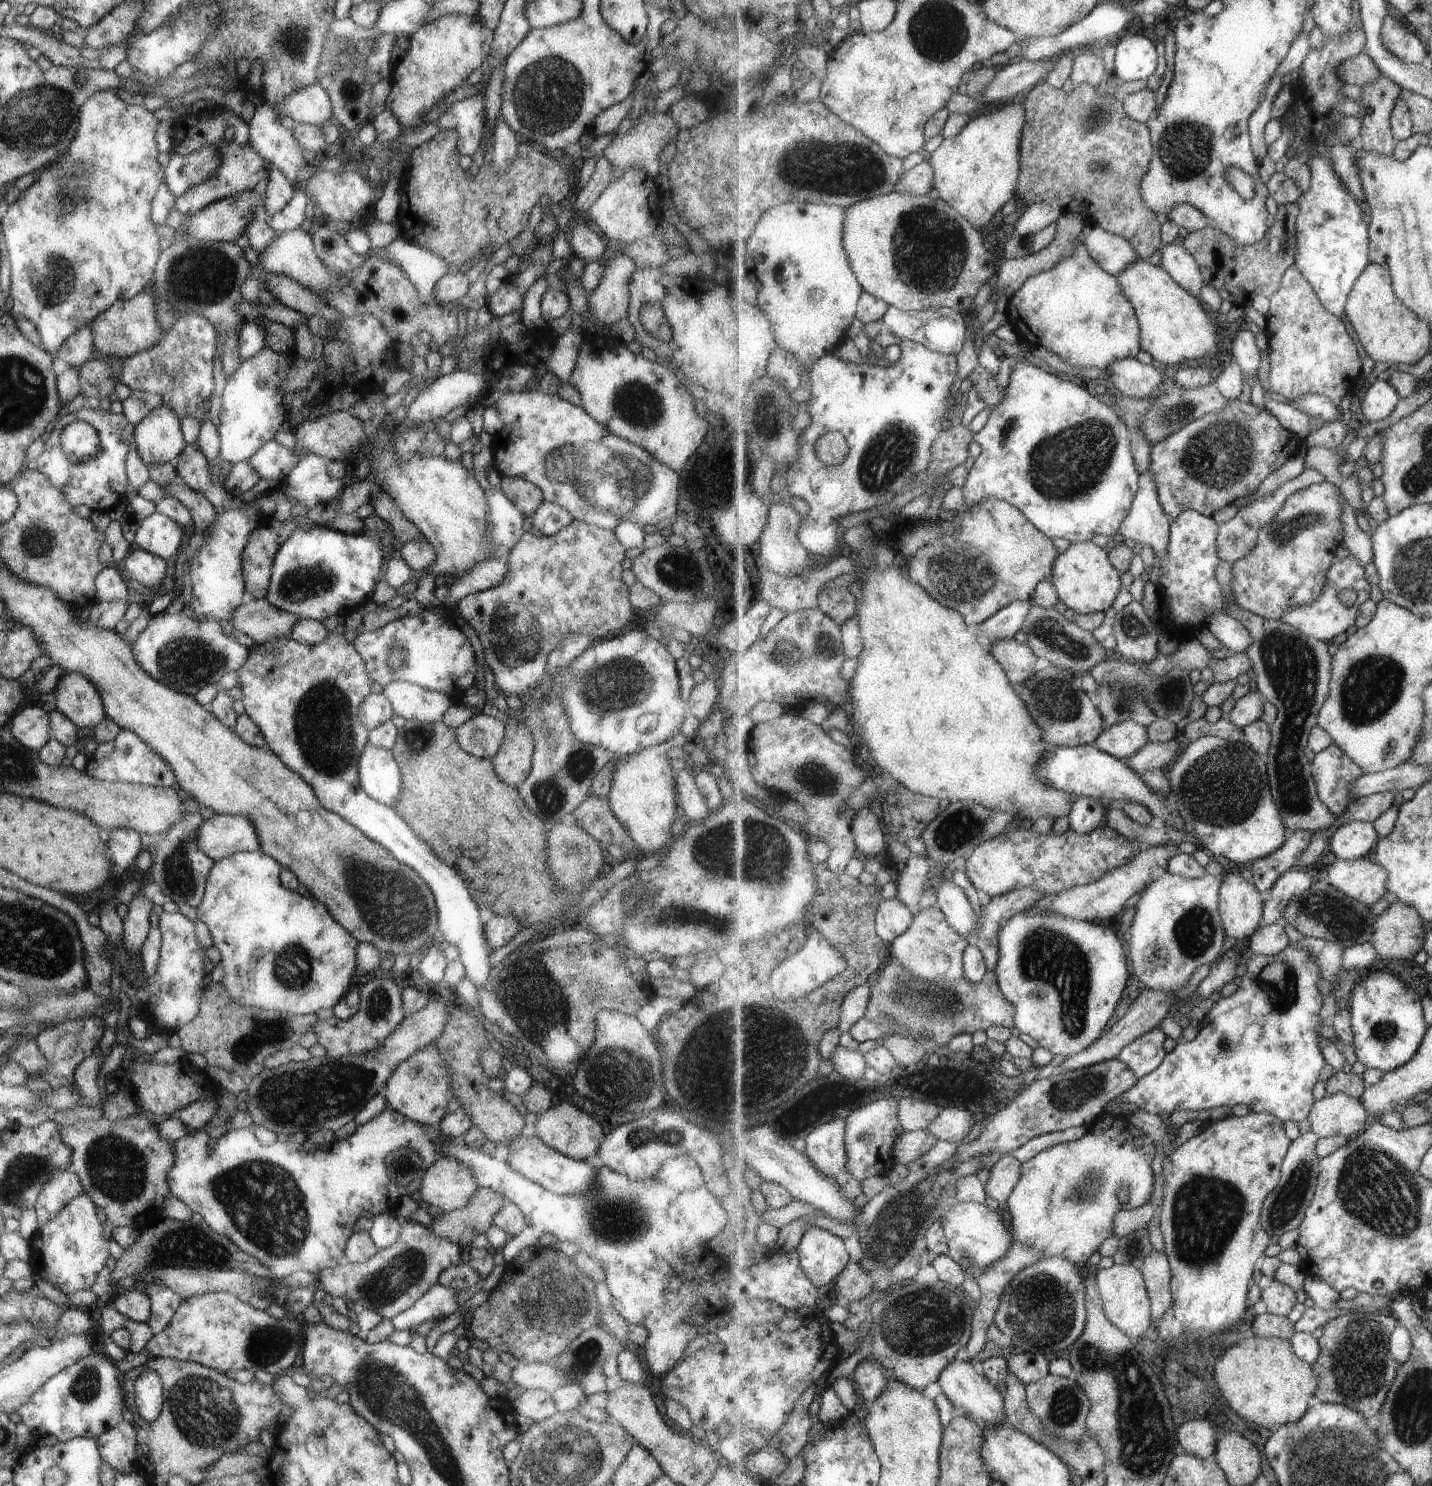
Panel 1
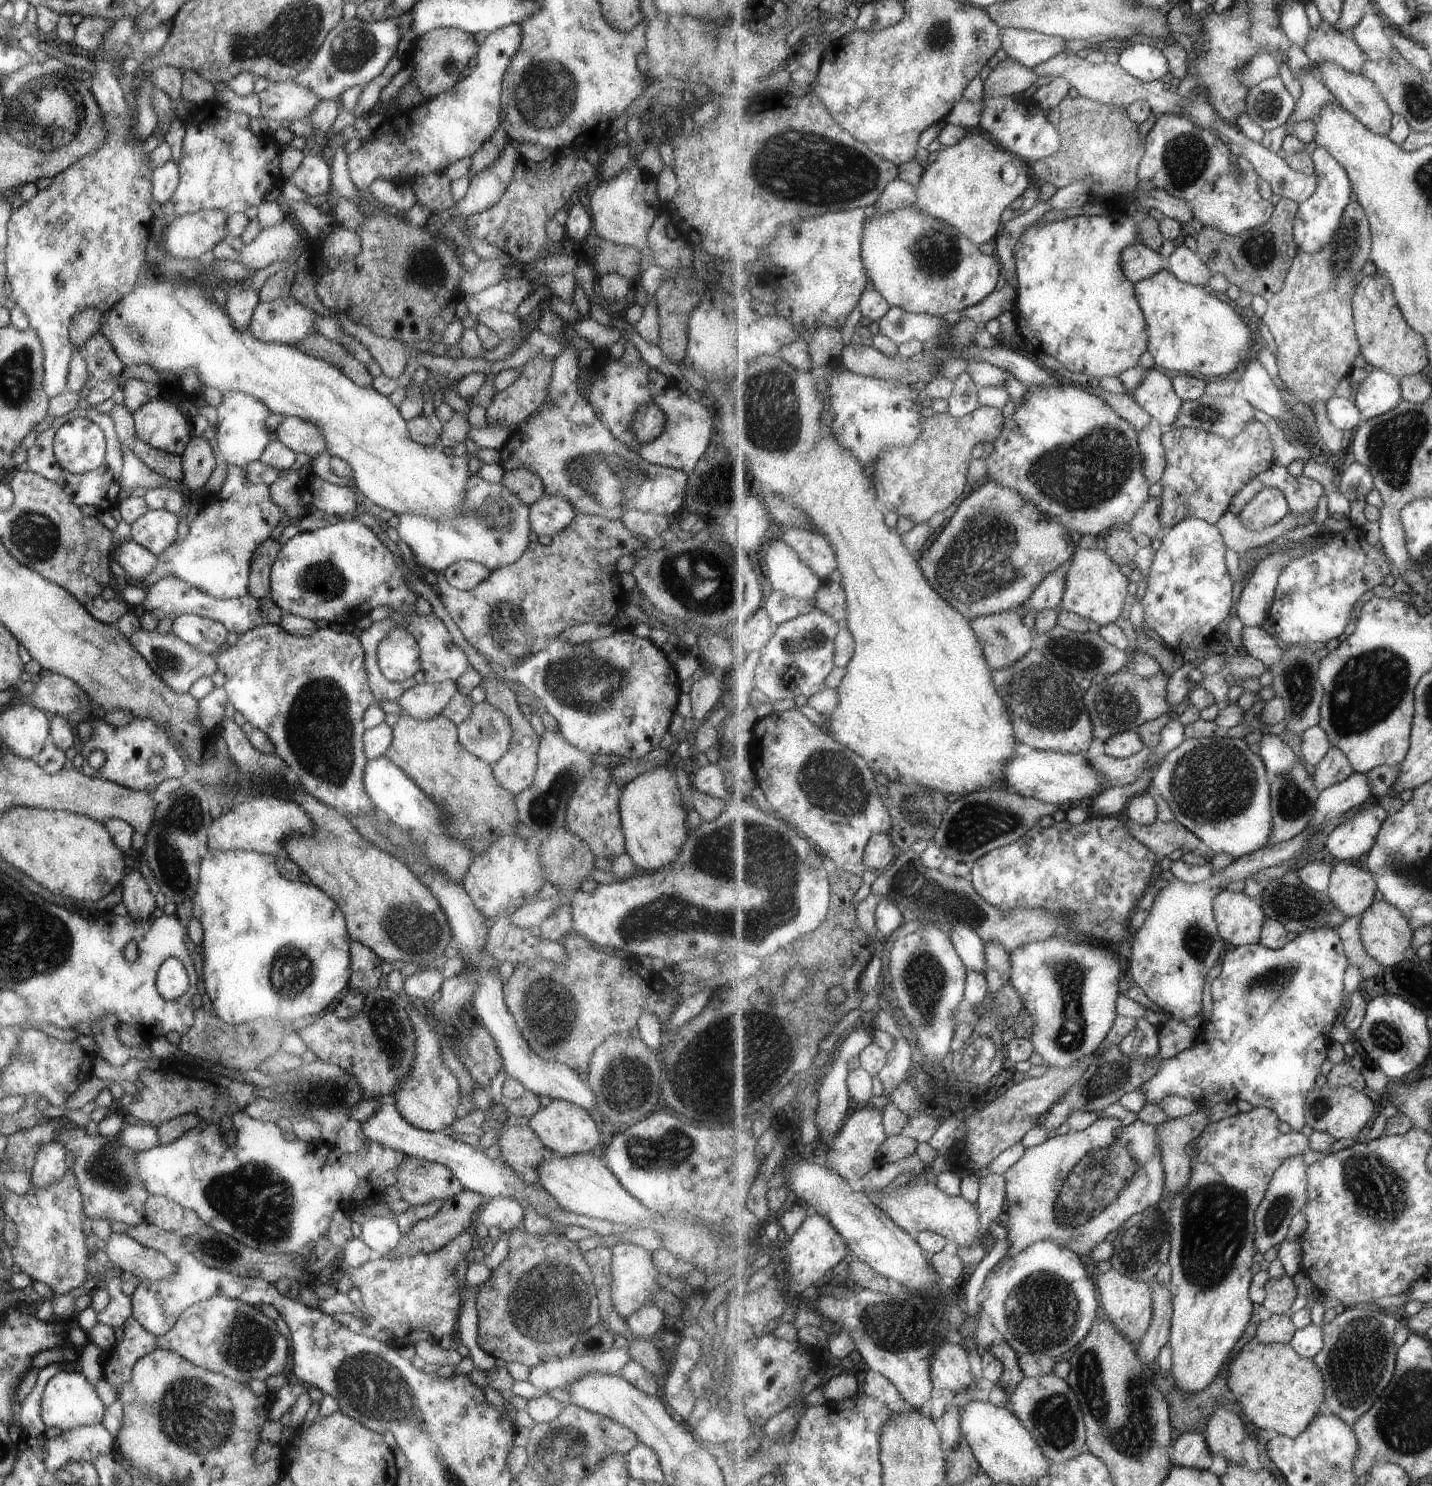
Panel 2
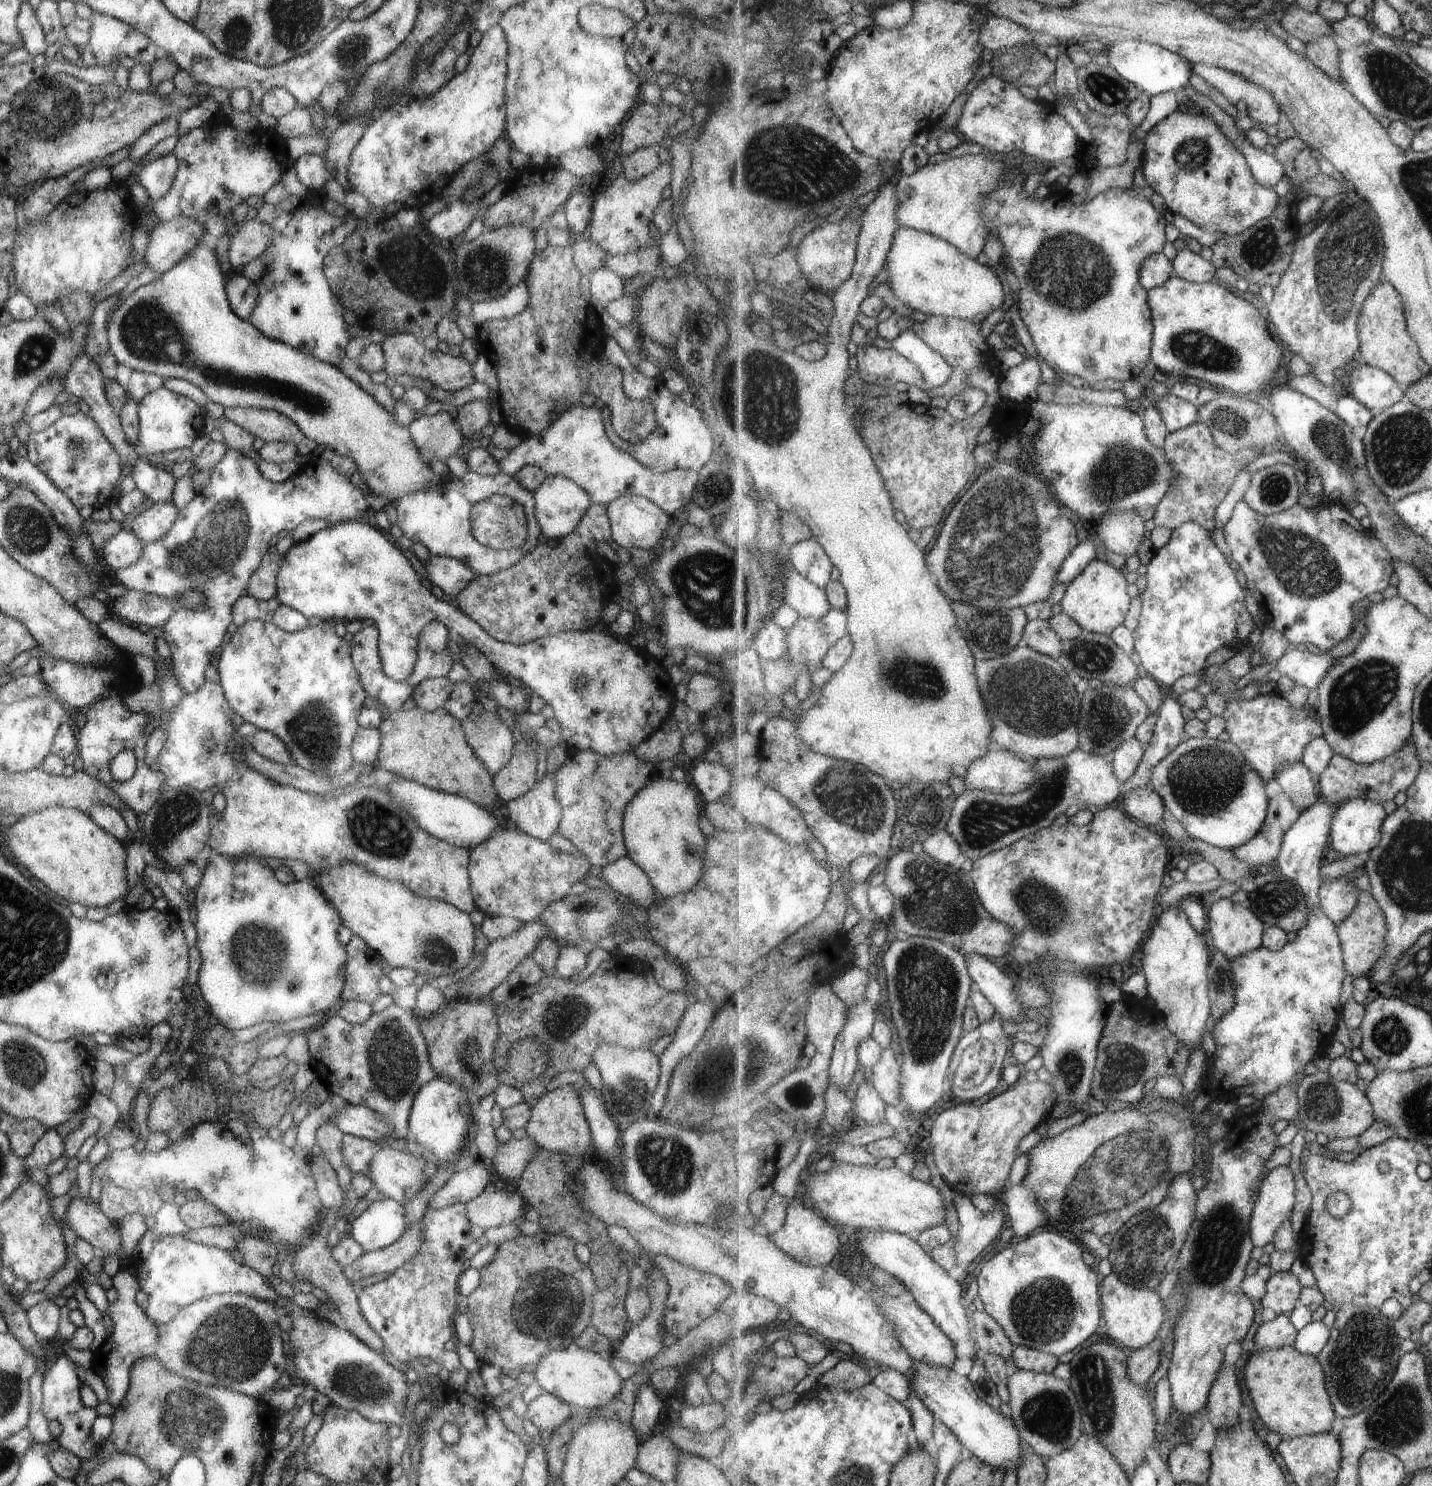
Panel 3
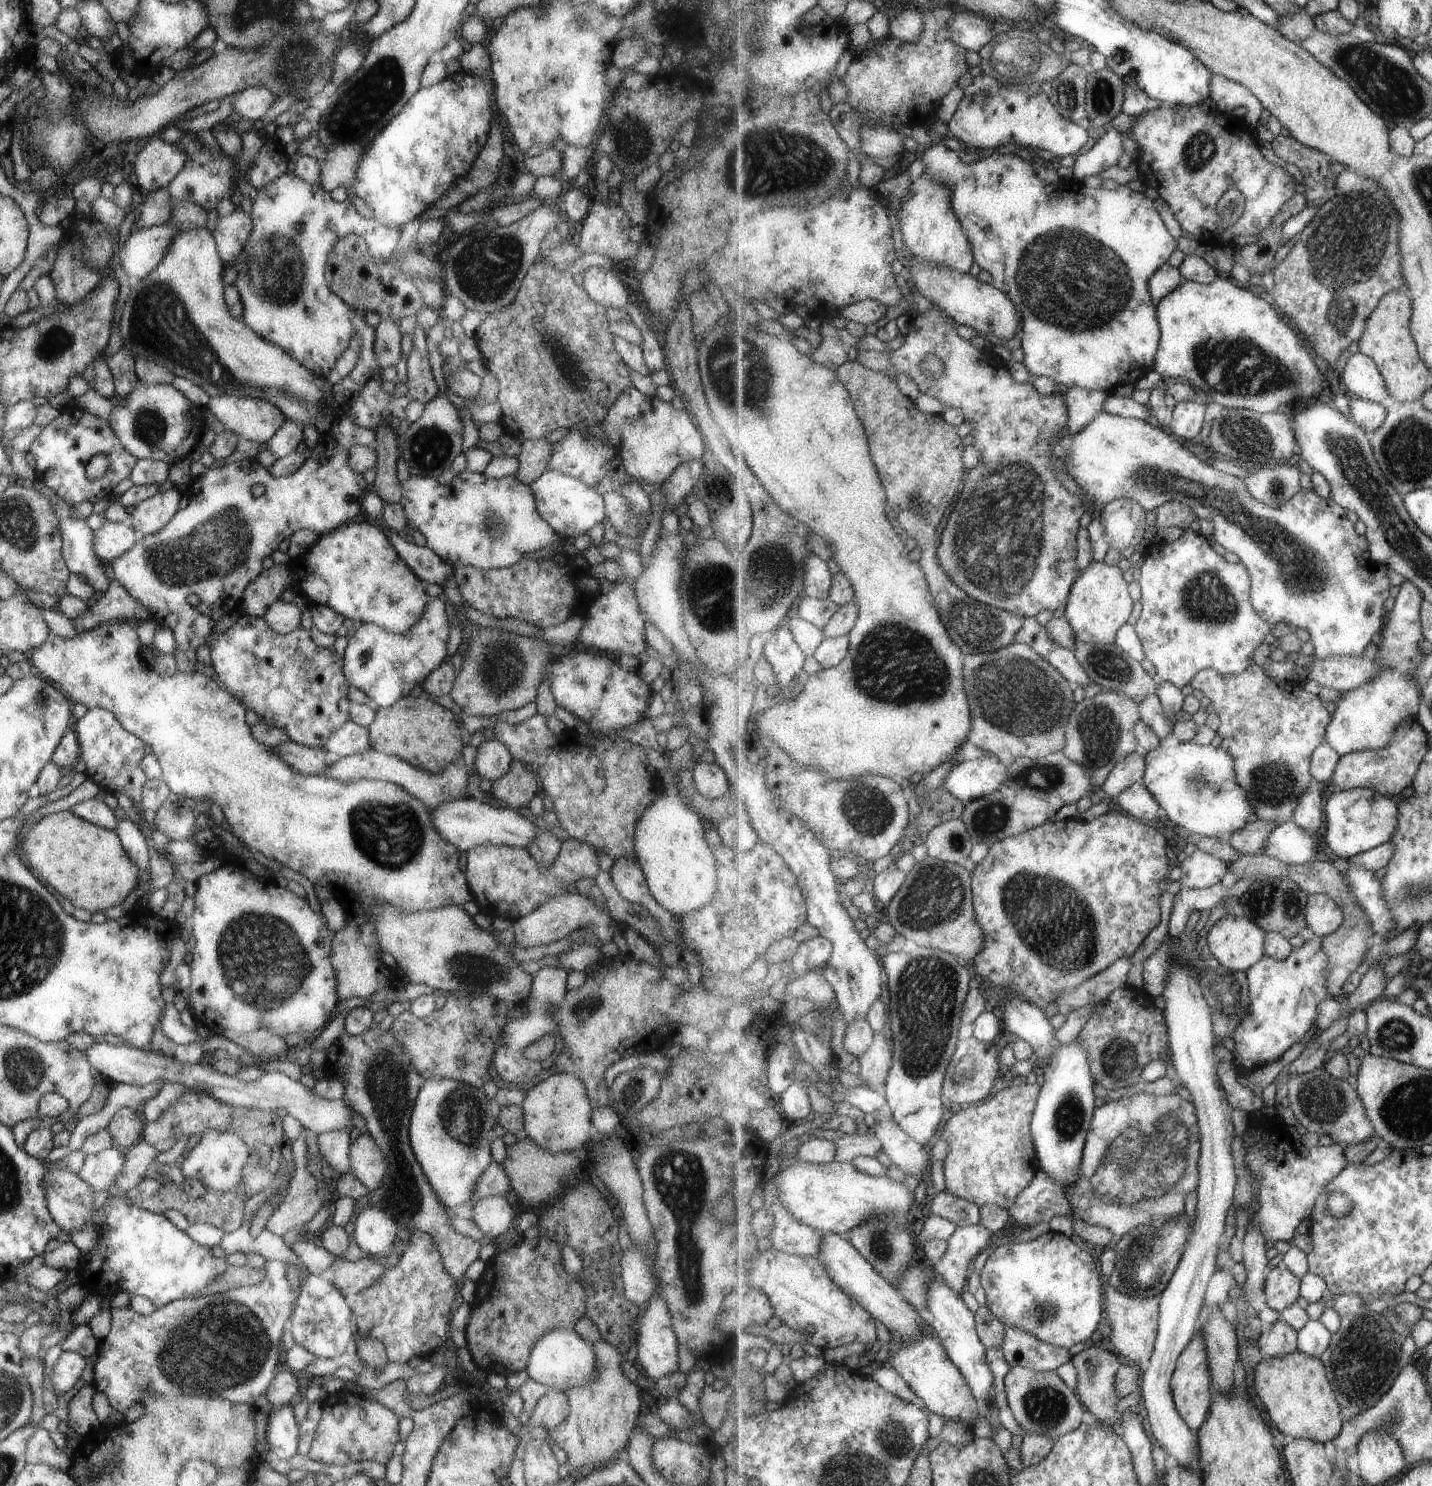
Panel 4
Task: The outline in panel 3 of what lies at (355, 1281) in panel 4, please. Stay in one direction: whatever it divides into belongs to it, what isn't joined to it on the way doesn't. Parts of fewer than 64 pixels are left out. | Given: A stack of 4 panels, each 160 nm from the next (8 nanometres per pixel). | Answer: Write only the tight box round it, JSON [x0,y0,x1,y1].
[342,1221,421,1283]

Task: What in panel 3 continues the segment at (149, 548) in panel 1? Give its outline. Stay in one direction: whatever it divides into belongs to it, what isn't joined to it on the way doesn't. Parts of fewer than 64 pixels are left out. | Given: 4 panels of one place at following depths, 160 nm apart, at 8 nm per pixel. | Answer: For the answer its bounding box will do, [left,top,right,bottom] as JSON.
[127,502,176,544]

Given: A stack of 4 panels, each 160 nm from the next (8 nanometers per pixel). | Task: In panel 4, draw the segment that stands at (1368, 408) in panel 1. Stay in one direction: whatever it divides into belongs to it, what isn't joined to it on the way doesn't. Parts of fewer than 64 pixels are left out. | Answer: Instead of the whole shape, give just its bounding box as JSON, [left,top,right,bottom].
[1340,353,1390,403]

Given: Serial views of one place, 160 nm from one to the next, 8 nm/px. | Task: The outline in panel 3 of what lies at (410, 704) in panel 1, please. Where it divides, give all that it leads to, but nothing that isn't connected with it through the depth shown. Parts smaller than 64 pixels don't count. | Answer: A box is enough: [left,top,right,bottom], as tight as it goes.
[411,677,455,712]

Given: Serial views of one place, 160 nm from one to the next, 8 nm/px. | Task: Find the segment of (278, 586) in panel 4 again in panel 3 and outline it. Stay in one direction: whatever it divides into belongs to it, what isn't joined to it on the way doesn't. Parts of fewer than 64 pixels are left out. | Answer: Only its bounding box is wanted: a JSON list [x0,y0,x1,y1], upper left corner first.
[246,552,282,601]

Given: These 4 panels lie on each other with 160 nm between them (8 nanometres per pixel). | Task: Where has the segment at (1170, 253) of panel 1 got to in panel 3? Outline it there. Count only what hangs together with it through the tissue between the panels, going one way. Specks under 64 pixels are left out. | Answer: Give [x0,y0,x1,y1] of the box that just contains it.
[1172,249,1217,283]

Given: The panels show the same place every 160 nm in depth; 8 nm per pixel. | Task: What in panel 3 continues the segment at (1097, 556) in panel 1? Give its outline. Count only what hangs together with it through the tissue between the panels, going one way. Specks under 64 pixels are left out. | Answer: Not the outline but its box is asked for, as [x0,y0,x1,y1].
[1060,559,1131,635]

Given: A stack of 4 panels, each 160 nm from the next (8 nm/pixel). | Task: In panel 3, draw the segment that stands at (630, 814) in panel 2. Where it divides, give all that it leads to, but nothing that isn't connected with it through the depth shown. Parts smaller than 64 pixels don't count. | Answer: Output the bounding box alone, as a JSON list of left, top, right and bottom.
[622,775,705,898]

